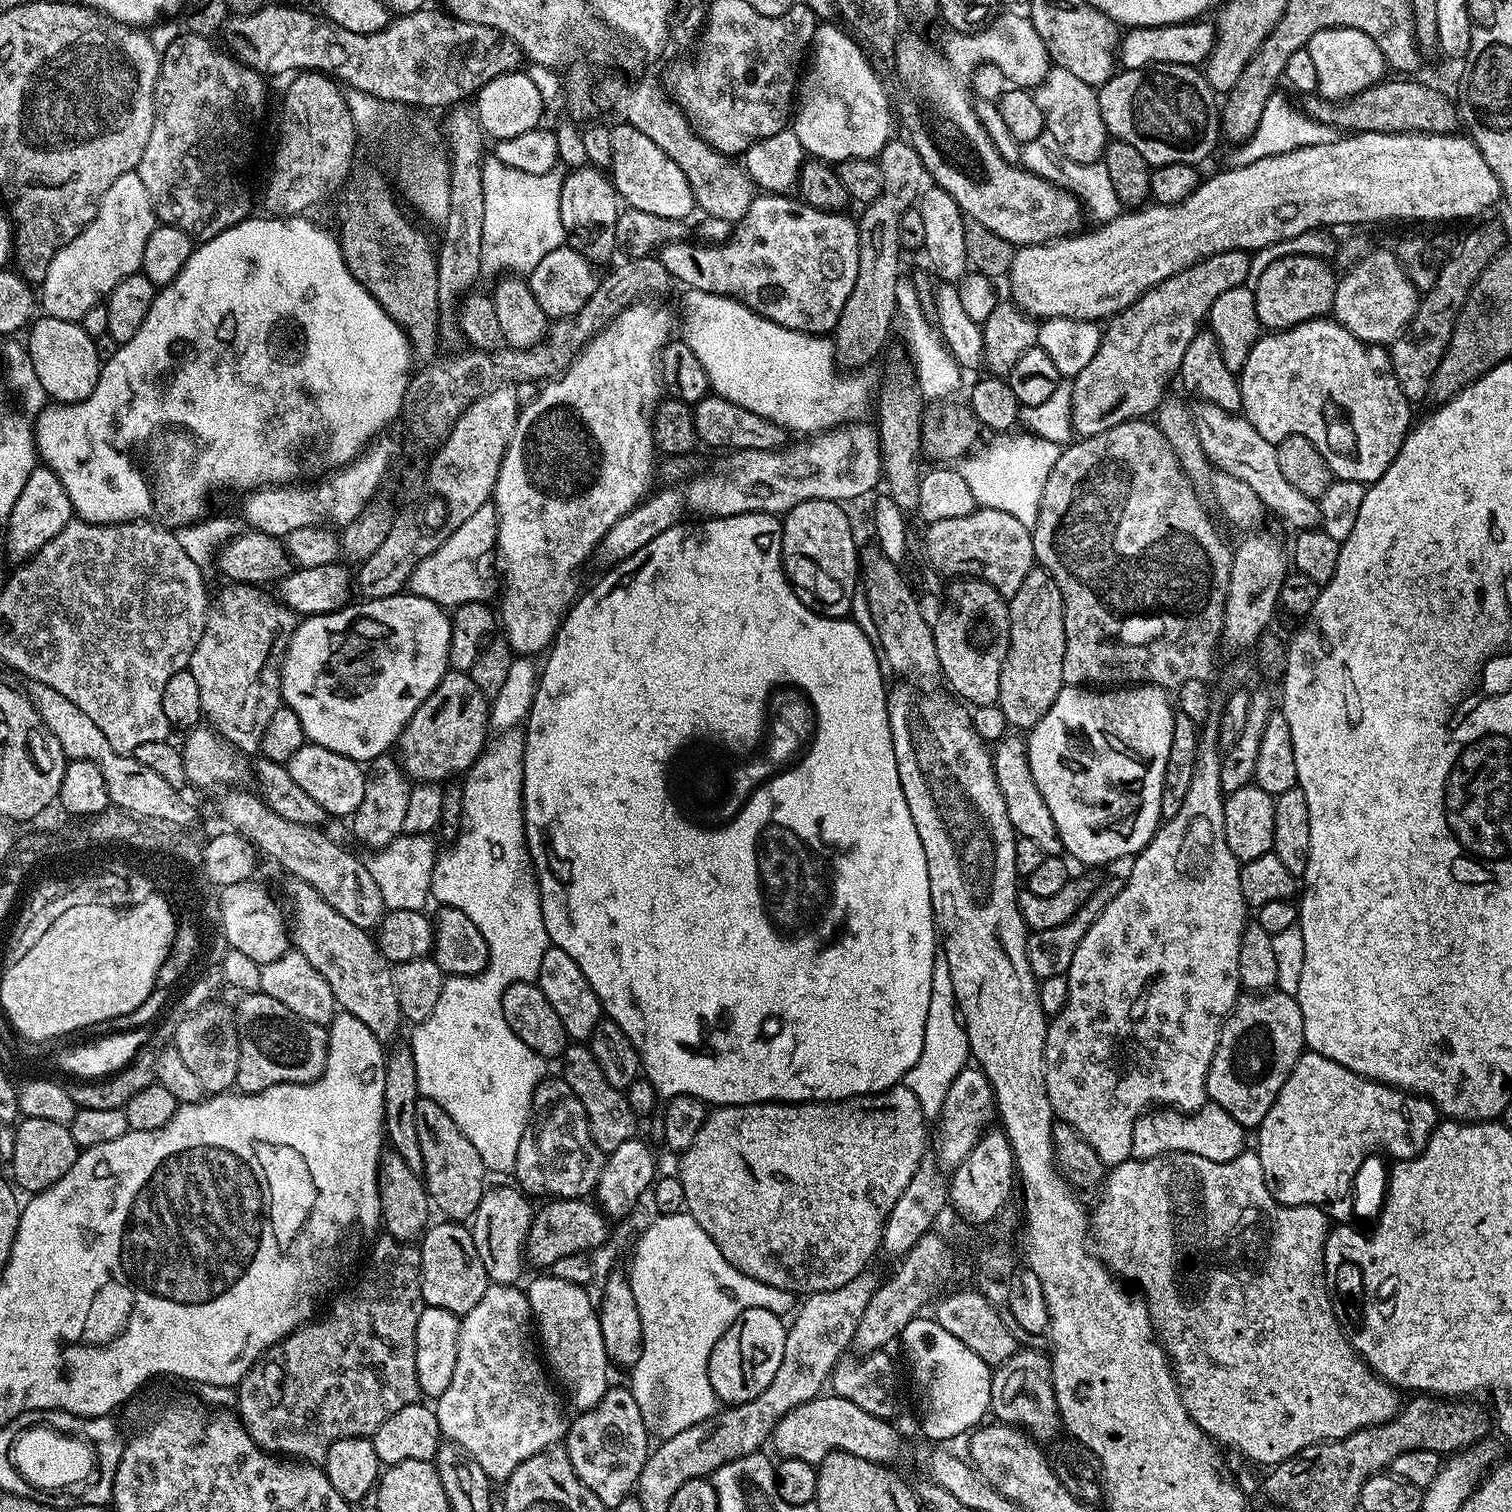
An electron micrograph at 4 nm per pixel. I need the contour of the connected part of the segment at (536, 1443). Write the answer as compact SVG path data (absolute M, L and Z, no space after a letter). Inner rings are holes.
M489 1283L478 1306L462 1317L458 1334L458 1362L454 1362L454 1378L434 1404L441 1437L458 1445L488 1475L489 1481L506 1482L510 1474L526 1458L534 1458L542 1450L559 1445L569 1428L569 1417L564 1417L560 1396L548 1381L540 1360L536 1357L538 1344L534 1339L534 1321L530 1302L523 1287L515 1284Z

